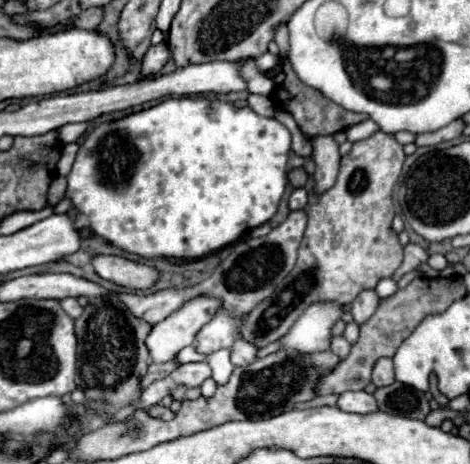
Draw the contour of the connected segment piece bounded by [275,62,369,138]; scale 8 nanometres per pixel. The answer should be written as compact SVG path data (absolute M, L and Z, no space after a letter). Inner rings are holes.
M287 62L283 64L283 68L285 68L287 78L285 78L285 82L281 84L281 88L275 92L275 104L277 104L279 108L287 110L287 112L297 120L301 132L303 132L307 138L317 136L319 132L331 132L331 134L335 134L335 132L341 132L341 130L345 130L345 128L349 128L349 126L353 126L353 124L359 124L359 122L363 122L363 120L369 118L369 116L363 116L363 114L349 112L349 110L341 108L339 104L335 104L335 102L331 102L329 98L325 98L319 90L315 90L315 88L303 84Z

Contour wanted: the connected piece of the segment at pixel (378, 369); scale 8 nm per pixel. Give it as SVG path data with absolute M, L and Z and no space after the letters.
M381 358L377 360L375 368L373 368L373 384L377 388L389 386L395 382L395 370L393 370L393 360L391 358Z

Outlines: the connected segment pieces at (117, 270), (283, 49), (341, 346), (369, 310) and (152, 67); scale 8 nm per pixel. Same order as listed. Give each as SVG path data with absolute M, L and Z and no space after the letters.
M95 256L91 264L101 278L133 290L147 290L155 284L159 274L155 268L149 268L147 264L139 264L119 256Z
M281 24L281 26L277 28L277 32L275 32L275 42L277 42L277 46L279 46L279 52L281 52L281 54L287 54L289 36L287 36L287 26L285 26L285 24Z
M333 336L333 340L331 340L331 350L333 350L339 358L345 358L345 356L349 354L349 350L351 350L351 344L349 344L343 336Z
M375 290L361 292L361 294L351 302L353 322L355 322L355 324L359 324L359 326L361 326L361 324L365 324L365 322L373 316L373 312L375 312L377 304L379 304L379 298L377 298Z
M161 42L157 46L151 46L145 52L141 74L157 74L167 64L169 58L171 58L171 52L169 52L169 46L165 42Z

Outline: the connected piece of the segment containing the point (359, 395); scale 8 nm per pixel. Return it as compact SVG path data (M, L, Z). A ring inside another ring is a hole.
M361 390L361 392L343 392L339 396L337 406L345 412L355 412L355 414L371 414L371 412L379 410L375 396L367 394L365 390Z

